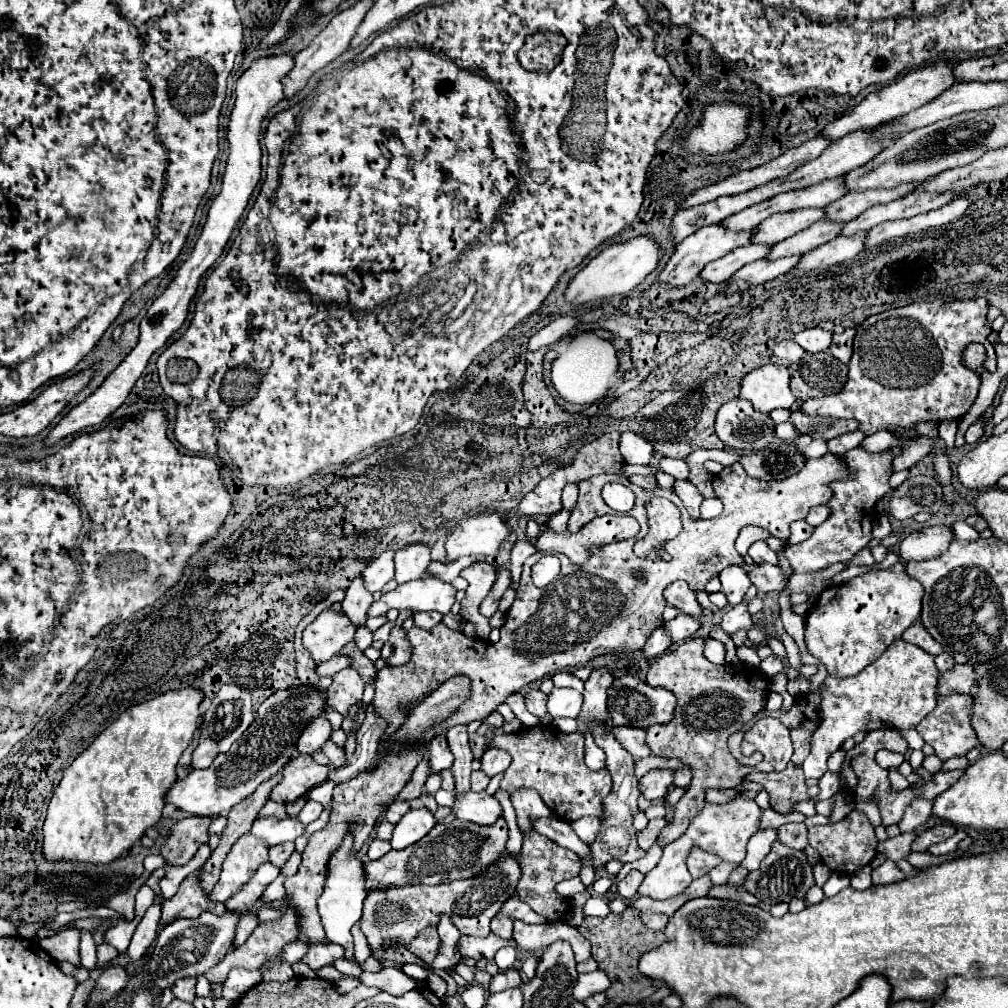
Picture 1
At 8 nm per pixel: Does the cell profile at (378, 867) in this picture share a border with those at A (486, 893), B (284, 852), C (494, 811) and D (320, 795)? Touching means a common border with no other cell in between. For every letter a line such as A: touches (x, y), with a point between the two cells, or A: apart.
A: touches (440, 882)
B: apart
C: touches (476, 823)
D: apart

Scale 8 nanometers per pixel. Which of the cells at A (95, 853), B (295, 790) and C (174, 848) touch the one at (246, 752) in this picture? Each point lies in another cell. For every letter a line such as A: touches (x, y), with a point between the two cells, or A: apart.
A: touches (168, 790)
B: touches (291, 759)
C: touches (199, 817)

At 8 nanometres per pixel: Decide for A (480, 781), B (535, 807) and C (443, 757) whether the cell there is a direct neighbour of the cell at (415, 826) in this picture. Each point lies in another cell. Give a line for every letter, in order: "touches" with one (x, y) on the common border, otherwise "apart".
A: apart
B: apart
C: apart

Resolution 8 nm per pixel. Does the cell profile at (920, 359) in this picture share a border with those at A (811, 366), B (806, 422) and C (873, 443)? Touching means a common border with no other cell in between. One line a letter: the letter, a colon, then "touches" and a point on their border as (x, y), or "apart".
A: touches (833, 393)
B: touches (830, 416)
C: touches (889, 432)

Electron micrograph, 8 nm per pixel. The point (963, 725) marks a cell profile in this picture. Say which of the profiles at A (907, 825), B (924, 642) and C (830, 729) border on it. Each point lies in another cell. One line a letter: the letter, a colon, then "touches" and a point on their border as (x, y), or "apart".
A: apart
B: apart
C: touches (926, 714)

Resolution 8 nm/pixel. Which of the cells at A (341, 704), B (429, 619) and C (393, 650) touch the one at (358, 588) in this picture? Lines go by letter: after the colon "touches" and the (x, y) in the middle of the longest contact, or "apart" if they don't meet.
A: apart
B: apart
C: apart

